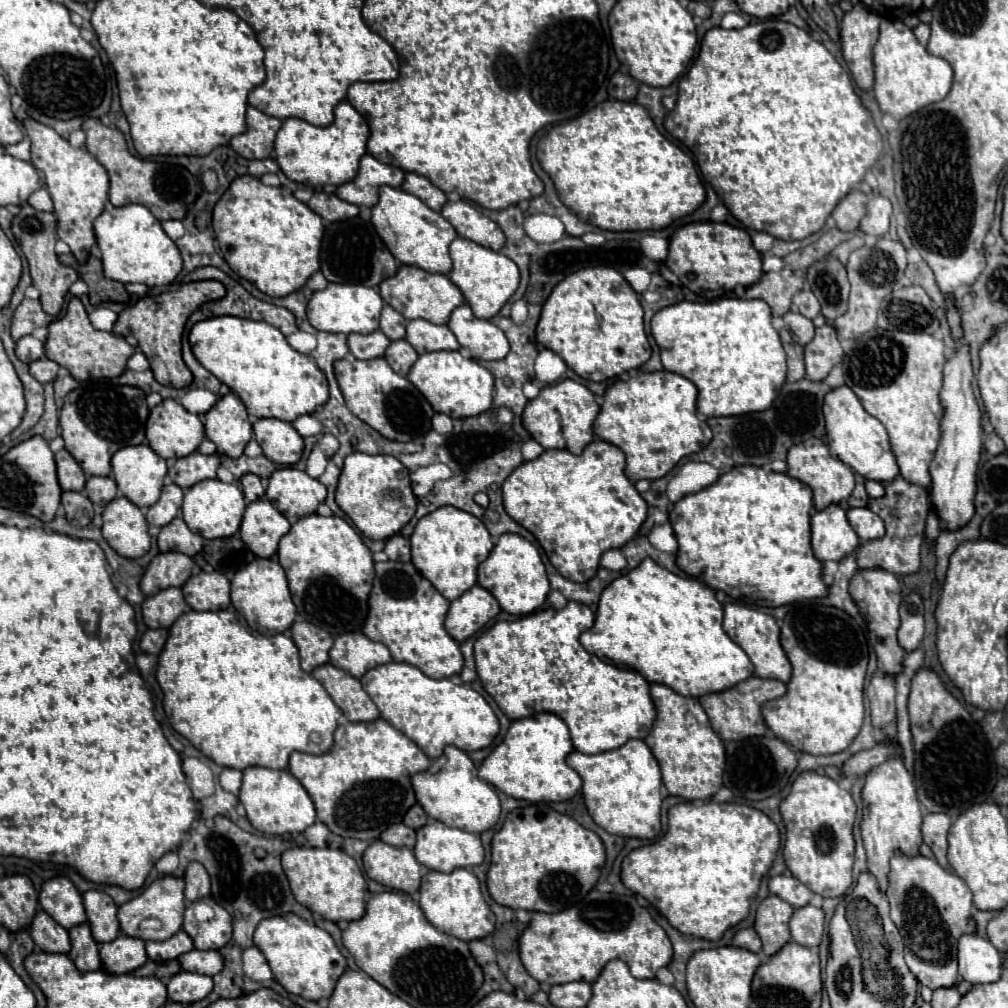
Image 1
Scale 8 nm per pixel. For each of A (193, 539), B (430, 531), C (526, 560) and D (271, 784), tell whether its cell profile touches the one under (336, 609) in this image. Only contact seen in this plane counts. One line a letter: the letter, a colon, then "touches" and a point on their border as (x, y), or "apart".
A: apart
B: apart
C: apart
D: apart

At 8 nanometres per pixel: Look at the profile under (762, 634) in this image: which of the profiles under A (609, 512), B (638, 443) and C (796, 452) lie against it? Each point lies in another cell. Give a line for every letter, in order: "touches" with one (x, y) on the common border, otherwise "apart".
A: apart
B: apart
C: apart

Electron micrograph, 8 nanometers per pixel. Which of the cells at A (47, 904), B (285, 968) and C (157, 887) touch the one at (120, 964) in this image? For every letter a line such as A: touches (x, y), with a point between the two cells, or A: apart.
A: apart
B: apart
C: touches (133, 936)

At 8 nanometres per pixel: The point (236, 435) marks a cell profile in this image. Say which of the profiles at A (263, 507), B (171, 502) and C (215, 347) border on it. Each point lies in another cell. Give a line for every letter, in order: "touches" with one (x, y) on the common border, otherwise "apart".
A: apart
B: apart
C: touches (242, 402)

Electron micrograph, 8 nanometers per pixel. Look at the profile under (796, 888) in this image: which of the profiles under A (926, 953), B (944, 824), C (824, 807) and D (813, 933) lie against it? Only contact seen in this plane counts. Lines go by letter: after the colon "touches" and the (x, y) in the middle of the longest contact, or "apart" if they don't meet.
A: apart
B: apart
C: touches (802, 883)
D: touches (803, 905)

